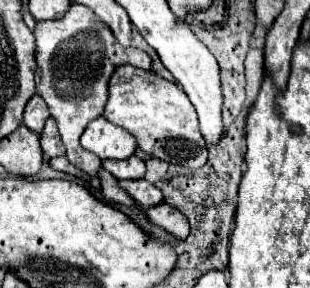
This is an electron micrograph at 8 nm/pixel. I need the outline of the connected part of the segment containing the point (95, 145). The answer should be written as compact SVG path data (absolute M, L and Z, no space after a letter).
M97 117L87 125L85 133L81 135L81 145L83 149L95 153L103 161L129 159L137 149L133 135L125 133L125 129L113 123L107 123L105 117Z

